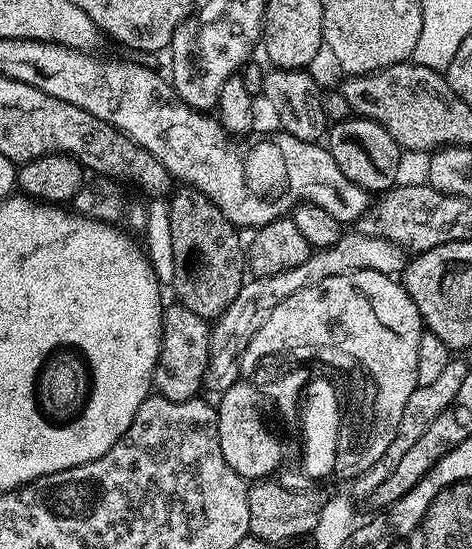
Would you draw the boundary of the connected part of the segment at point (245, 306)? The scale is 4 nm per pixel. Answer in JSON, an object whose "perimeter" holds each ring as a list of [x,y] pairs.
{"perimeter":[[[353,230],[352,233],[342,234],[334,246],[313,251],[302,266],[294,266],[294,270],[282,270],[282,274],[273,276],[257,276],[244,282],[226,310],[214,320],[211,325],[211,336],[209,338],[209,362],[206,366],[203,387],[223,394],[230,390],[241,379],[240,359],[242,350],[258,334],[258,326],[270,318],[270,310],[282,302],[282,298],[290,298],[290,294],[298,294],[307,284],[318,282],[322,278],[334,278],[338,274],[357,272],[358,270],[374,270],[390,277],[403,273],[406,265],[405,249],[395,244],[393,240],[387,240],[381,236],[368,236],[365,232]]]}

